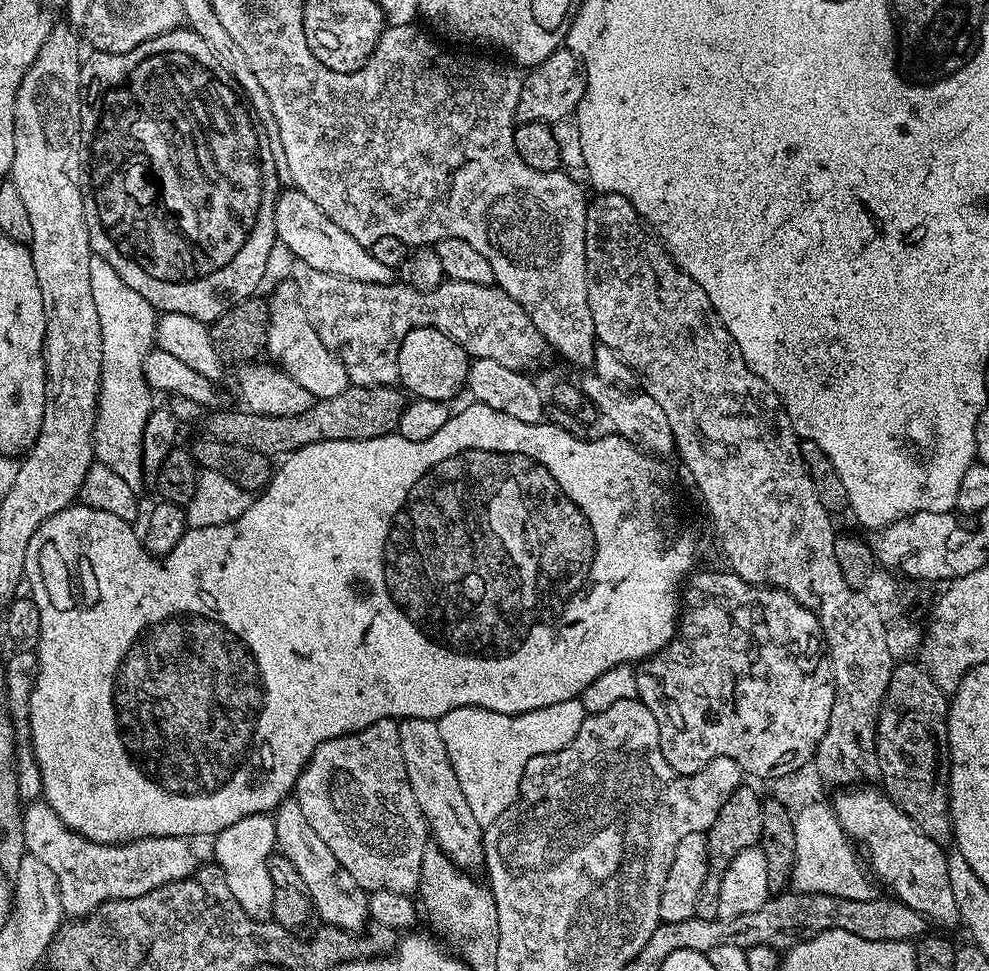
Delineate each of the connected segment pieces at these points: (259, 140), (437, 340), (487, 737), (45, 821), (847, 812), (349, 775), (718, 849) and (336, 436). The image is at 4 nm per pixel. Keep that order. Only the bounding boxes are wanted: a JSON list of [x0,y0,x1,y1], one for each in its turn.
[[80,26,277,322],[398,328,469,402],[440,698,585,826],[22,802,198,918],[834,786,960,930],[294,720,430,893],[696,786,762,920],[203,384,406,458]]

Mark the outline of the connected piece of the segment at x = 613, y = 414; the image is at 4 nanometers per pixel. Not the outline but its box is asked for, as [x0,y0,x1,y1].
[582,376,676,458]

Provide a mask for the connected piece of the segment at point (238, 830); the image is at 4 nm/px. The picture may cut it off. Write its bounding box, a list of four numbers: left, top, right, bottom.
[211,812,276,919]

